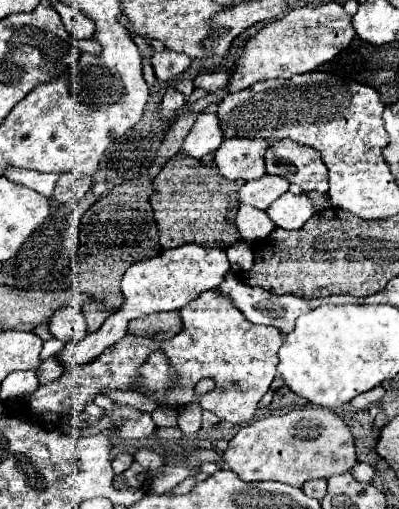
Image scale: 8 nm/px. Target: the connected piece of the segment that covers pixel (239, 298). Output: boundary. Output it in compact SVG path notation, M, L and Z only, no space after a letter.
M231 272L225 276L225 283L223 287L219 287L219 291L229 295L235 307L239 307L239 311L251 323L273 325L283 335L287 335L293 329L299 315L307 313L307 309L313 309L309 303L315 303L291 295L273 295L263 287L239 283L235 277L231 277Z

